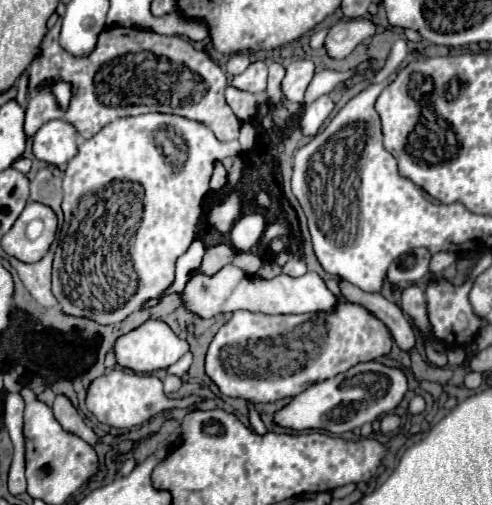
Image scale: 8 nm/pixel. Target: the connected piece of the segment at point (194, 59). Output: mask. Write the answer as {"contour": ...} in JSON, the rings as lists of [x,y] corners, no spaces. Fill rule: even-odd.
{"contour":[[[60,20],[48,30],[44,42],[42,42],[42,54],[36,58],[28,68],[28,104],[26,104],[26,120],[24,120],[24,132],[28,138],[36,134],[36,130],[54,118],[72,122],[82,138],[92,138],[100,128],[106,124],[124,118],[124,116],[138,116],[146,112],[164,112],[164,114],[178,114],[196,122],[206,124],[218,140],[236,140],[240,136],[242,122],[236,118],[236,114],[230,110],[224,90],[226,90],[226,74],[222,68],[210,60],[210,56],[202,50],[196,50],[190,46],[190,42],[178,38],[178,36],[160,36],[150,30],[140,28],[124,28],[124,26],[112,26],[106,28],[92,54],[88,56],[72,56],[60,46]],[[60,78],[60,82],[68,82],[72,86],[72,102],[68,110],[60,110],[56,106],[56,98],[52,98],[52,90],[40,90],[42,82]]]}

